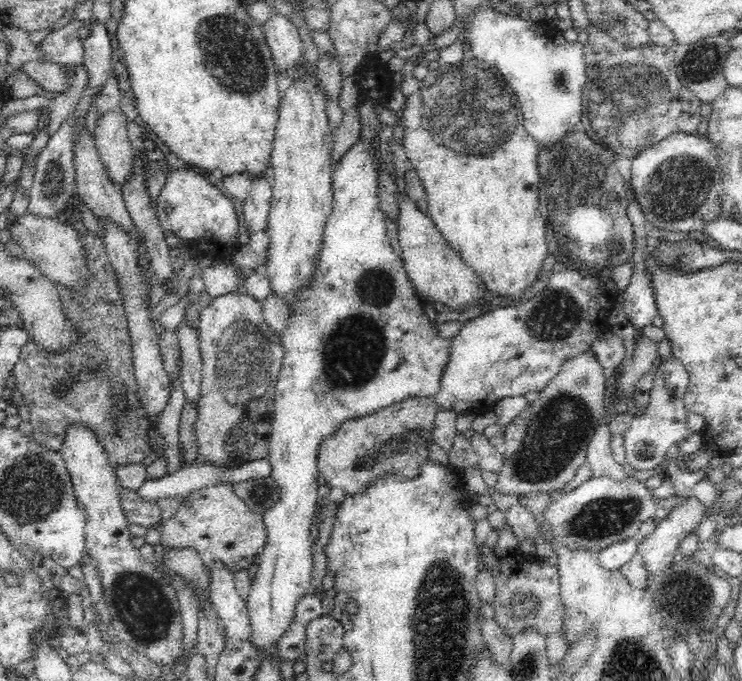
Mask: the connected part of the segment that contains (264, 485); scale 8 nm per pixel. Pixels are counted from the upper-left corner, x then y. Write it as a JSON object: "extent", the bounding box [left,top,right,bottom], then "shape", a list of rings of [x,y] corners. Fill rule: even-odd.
{"extent":[233,477,282,513],"shape":[[[272,477],[246,479],[233,486],[238,497],[254,513],[265,513],[280,500],[282,491]]]}

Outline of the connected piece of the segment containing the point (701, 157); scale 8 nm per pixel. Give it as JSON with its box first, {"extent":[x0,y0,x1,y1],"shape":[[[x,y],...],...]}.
{"extent":[630,132,723,233],"shape":[[[676,132],[644,148],[631,158],[630,188],[640,212],[653,227],[664,231],[686,233],[692,230],[702,231],[709,222],[722,217],[723,176],[721,172],[716,146],[706,136]]]}

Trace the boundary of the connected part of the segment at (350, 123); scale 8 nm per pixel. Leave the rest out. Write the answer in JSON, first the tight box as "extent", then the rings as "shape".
{"extent":[331,106,362,165],"shape":[[[353,106],[344,113],[344,119],[340,127],[334,129],[334,143],[331,151],[331,159],[336,165],[346,152],[352,149],[354,144],[358,143],[362,131],[362,118],[358,107]]]}

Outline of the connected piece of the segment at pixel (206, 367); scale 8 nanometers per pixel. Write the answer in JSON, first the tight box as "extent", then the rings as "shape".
{"extent":[194,292,283,468],"shape":[[[232,292],[219,297],[214,297],[210,304],[204,307],[199,312],[198,320],[198,339],[200,339],[200,355],[202,355],[202,380],[201,390],[197,406],[197,417],[194,423],[195,443],[198,445],[197,457],[194,461],[203,461],[203,464],[214,466],[222,466],[223,468],[233,468],[234,466],[244,465],[262,457],[268,456],[270,442],[270,431],[272,428],[272,418],[275,402],[275,386],[281,371],[283,361],[283,346],[281,338],[278,334],[266,323],[262,315],[262,303],[258,302],[252,295],[246,292]]]}

